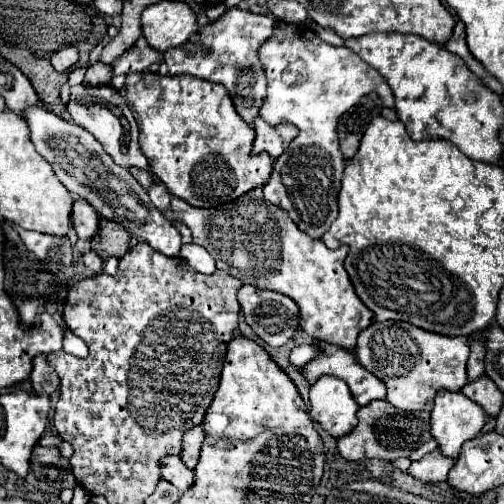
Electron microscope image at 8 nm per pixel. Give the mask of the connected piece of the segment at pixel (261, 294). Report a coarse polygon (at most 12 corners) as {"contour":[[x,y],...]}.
{"contour":[[242,285],[244,321],[270,347],[300,331],[298,307]]}

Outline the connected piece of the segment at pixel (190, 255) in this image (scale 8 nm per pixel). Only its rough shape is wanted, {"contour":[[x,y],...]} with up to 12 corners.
{"contour":[[194,243],[180,249],[180,257],[200,273],[216,271],[212,255]]}

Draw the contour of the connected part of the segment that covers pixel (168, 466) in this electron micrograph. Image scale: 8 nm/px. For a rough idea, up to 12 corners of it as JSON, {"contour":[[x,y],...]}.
{"contour":[[178,455],[162,457],[162,479],[182,493],[194,483],[192,469]]}

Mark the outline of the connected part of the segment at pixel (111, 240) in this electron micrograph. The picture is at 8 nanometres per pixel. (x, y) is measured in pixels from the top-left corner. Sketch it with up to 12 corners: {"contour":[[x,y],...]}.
{"contour":[[100,217],[90,239],[92,251],[106,261],[120,259],[130,247],[122,225]]}

